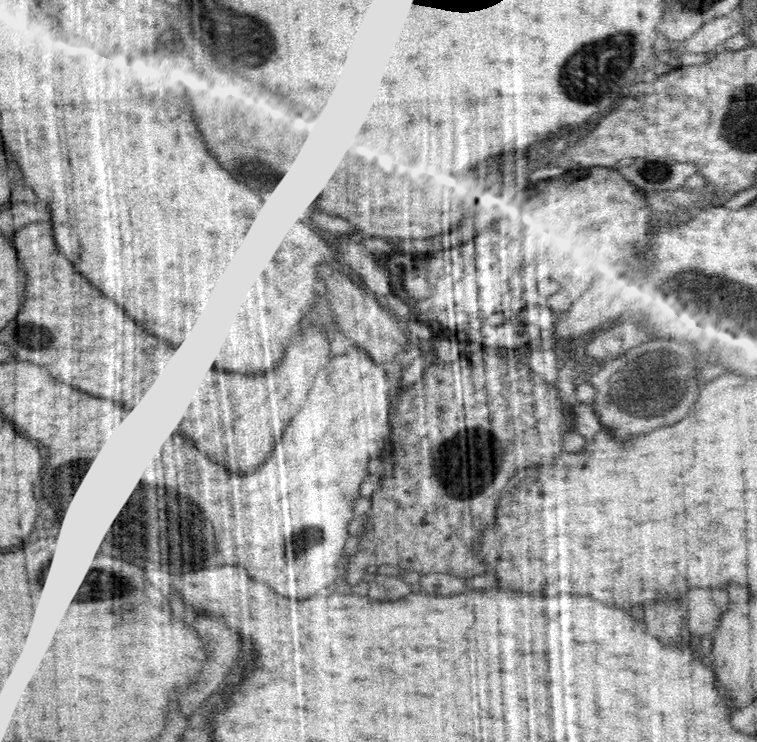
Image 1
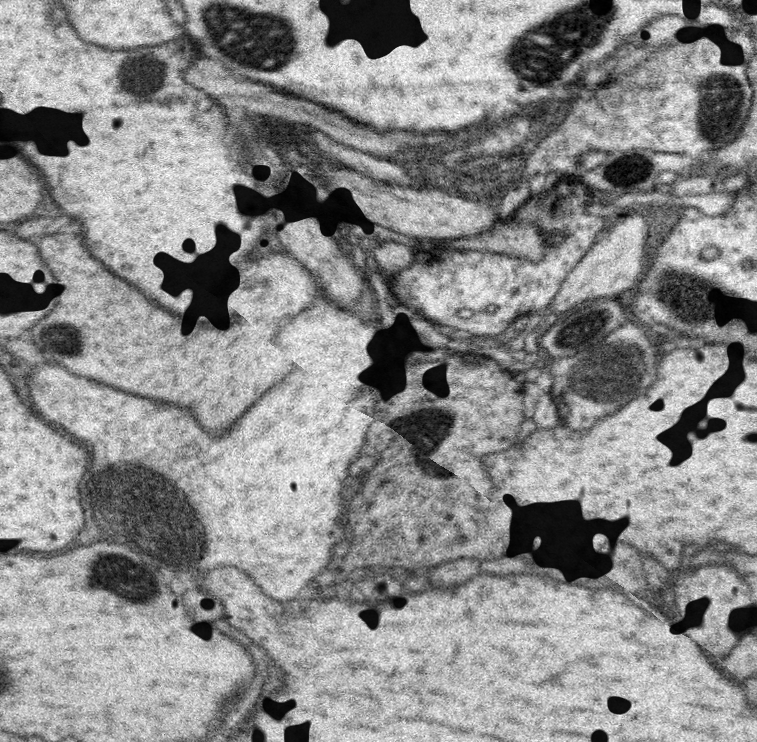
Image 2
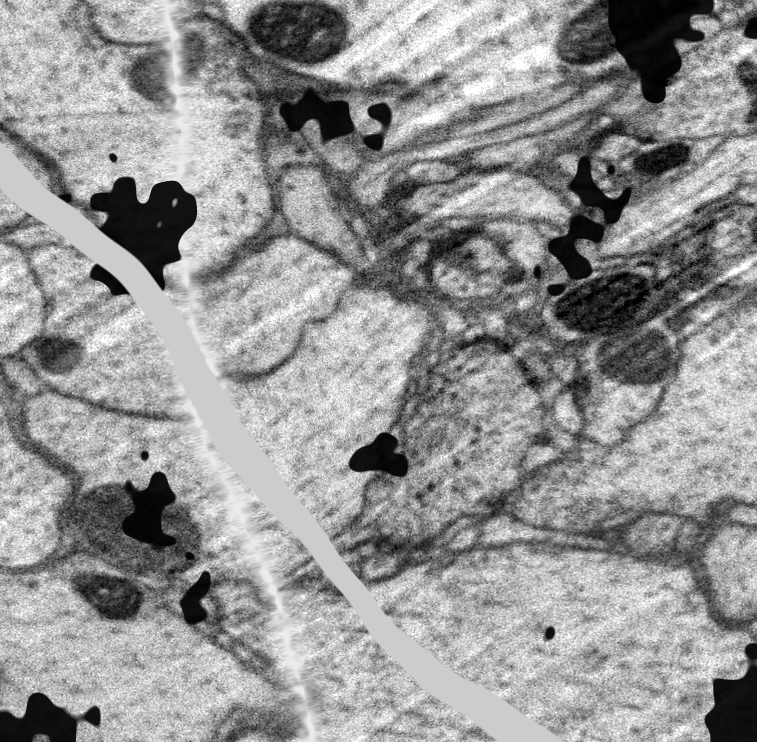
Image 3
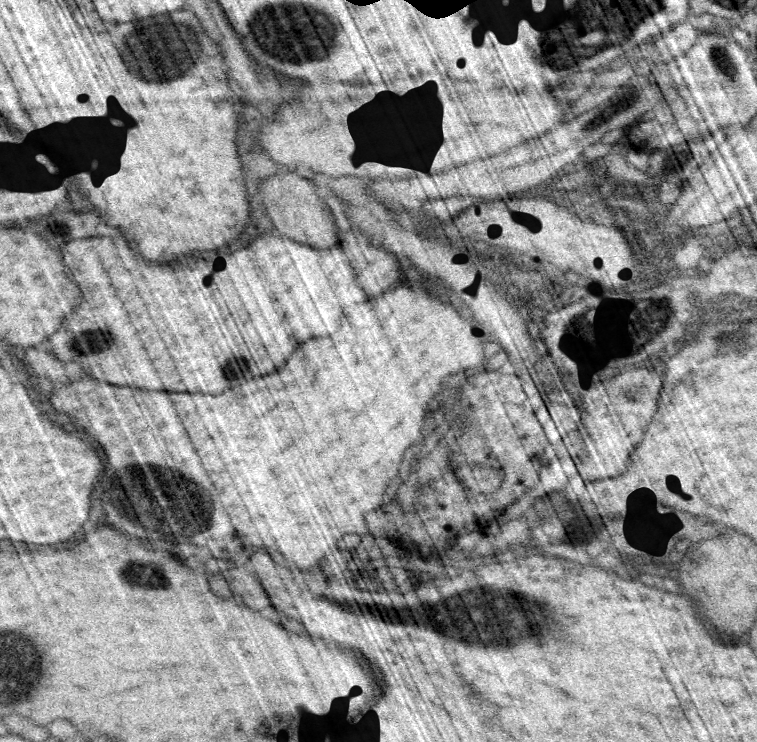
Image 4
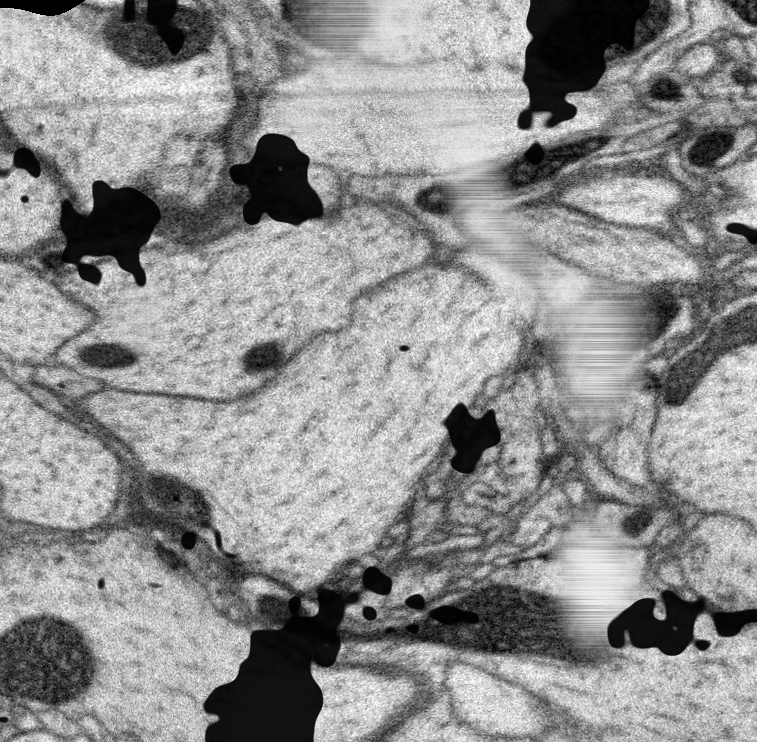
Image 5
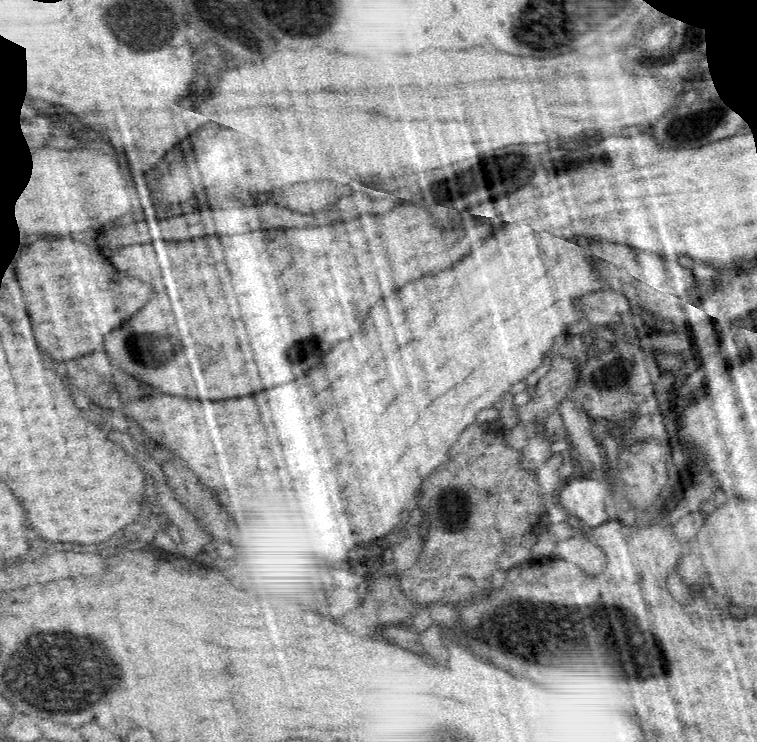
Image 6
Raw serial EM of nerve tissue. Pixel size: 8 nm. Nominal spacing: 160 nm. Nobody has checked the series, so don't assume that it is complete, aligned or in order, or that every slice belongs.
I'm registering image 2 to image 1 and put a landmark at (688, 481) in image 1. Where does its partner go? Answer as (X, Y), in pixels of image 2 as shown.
(639, 458)

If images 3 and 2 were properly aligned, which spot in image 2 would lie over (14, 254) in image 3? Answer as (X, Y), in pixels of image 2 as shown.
(37, 249)

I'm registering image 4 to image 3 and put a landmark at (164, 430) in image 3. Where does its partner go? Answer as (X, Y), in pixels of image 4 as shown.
(170, 408)

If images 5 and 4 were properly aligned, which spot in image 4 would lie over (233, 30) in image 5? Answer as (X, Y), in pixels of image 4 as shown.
(218, 37)

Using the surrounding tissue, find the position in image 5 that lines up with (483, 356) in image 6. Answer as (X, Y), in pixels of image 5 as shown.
(475, 353)

